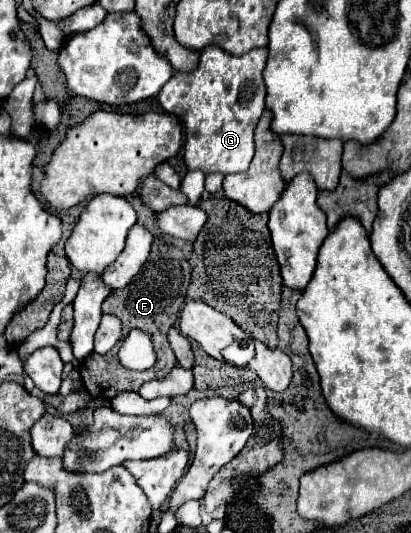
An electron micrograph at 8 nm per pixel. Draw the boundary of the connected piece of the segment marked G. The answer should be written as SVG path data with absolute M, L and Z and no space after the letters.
M209 45L201 51L199 65L189 73L173 73L173 77L163 85L159 93L161 107L175 115L185 127L185 145L183 145L183 159L189 169L201 169L203 173L241 173L249 167L255 145L253 145L253 131L257 121L265 109L265 83L263 83L263 69L267 61L267 47L251 49L245 55L229 55L221 47Z

